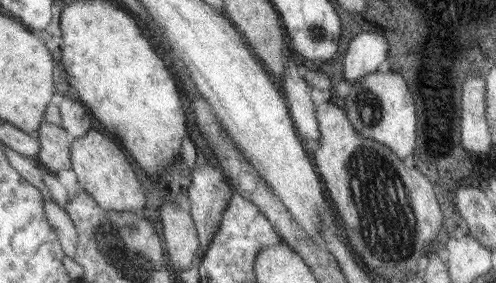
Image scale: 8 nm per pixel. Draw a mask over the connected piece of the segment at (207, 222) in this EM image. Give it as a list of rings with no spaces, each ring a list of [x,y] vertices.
[[[202,161],[200,167],[202,169],[192,169],[192,187],[188,189],[188,199],[192,201],[190,211],[198,225],[200,243],[206,253],[222,229],[224,213],[232,203],[234,189],[228,183],[228,177],[224,177],[222,169],[210,167],[206,161]]]

